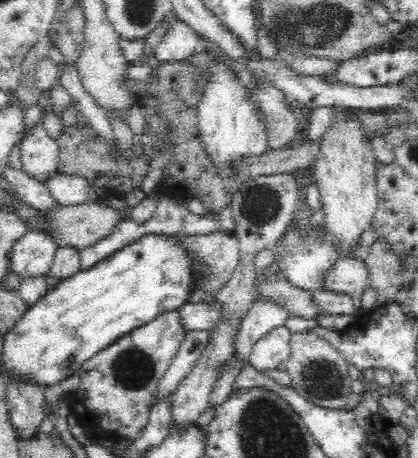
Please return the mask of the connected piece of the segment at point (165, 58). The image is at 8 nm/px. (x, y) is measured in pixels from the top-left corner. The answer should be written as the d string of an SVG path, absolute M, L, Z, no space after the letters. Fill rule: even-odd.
M180 20L171 21L169 27L162 38L161 43L156 46L155 53L159 62L181 62L187 57L191 57L200 50L201 37L187 23Z

